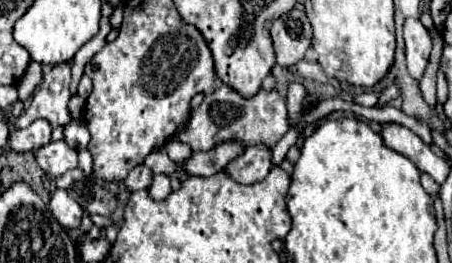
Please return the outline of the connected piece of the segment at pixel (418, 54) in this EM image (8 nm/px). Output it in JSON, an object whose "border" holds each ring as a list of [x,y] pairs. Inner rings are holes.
{"border":[[[406,19],[404,41],[406,41],[408,73],[414,79],[420,79],[424,75],[424,69],[428,65],[428,55],[430,55],[430,49],[432,49],[428,29],[418,19]]]}

